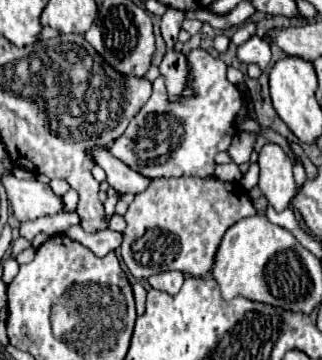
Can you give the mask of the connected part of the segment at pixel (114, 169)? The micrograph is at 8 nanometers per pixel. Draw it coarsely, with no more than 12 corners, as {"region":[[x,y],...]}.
{"region":[[105,147],[87,155],[107,173],[119,193],[141,193],[151,183]]}

